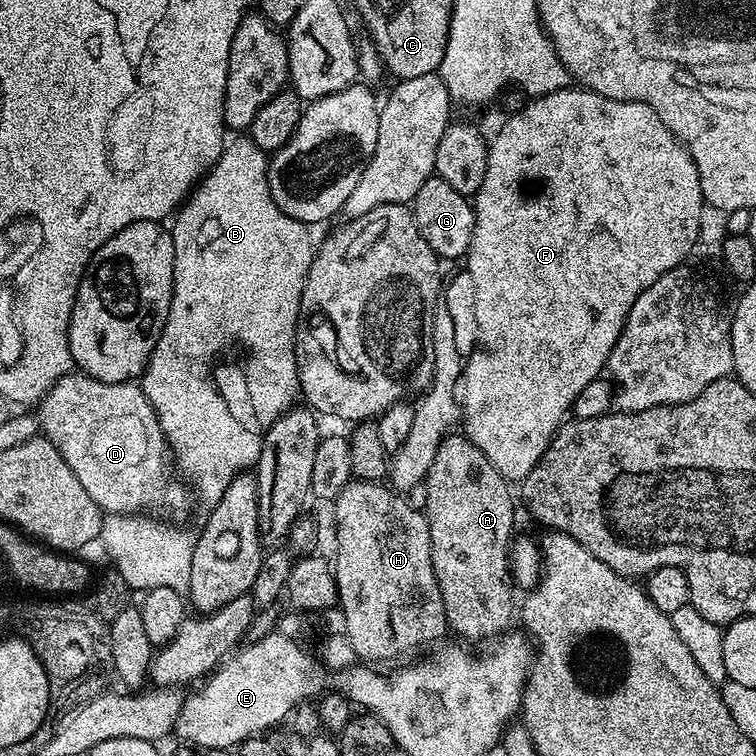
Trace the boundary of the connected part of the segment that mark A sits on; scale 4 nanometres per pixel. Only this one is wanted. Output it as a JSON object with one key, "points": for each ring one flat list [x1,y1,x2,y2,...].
{"points":[[445,435,441,440,434,454,434,462,430,462,430,470,422,481,422,511,430,526,430,558,434,574,438,578,438,590,442,594,449,629,453,633,456,631,461,636,457,637,464,642,484,640,487,636,496,638,514,620,514,584,510,579,509,552,514,539,512,523,516,520,516,512,512,509,512,492,508,489,511,487,509,481,498,474,498,470,494,470,492,463,480,455,480,451,468,441,467,436,452,435]]}

